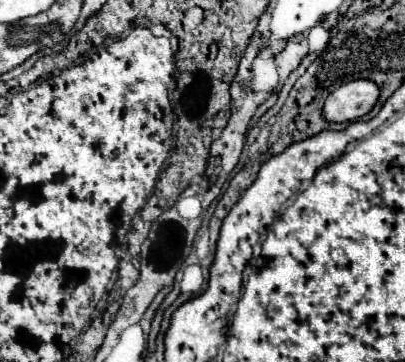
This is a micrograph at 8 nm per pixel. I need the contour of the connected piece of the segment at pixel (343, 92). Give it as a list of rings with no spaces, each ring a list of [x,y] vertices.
[[[353,79],[335,89],[323,107],[323,115],[327,121],[343,123],[363,117],[373,109],[379,99],[379,85],[367,79]]]

